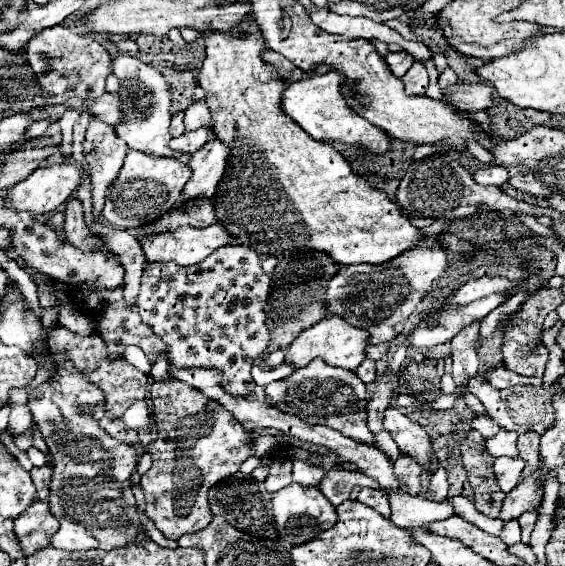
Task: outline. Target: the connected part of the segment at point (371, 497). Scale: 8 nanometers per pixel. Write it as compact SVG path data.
M362 488L358 494L358 502L374 508L380 512L384 518L390 518L390 500L384 490L374 490L374 488Z

